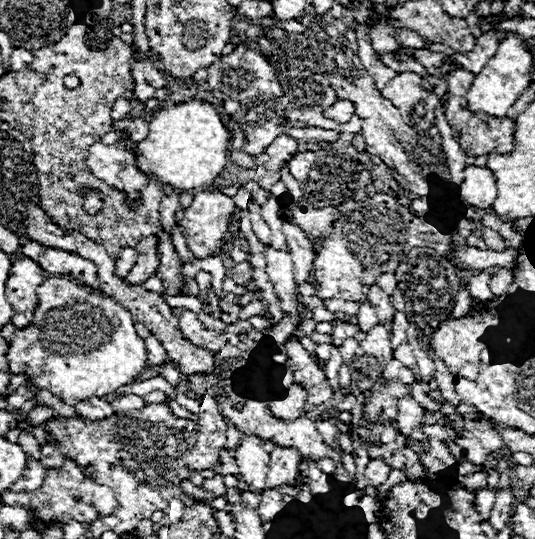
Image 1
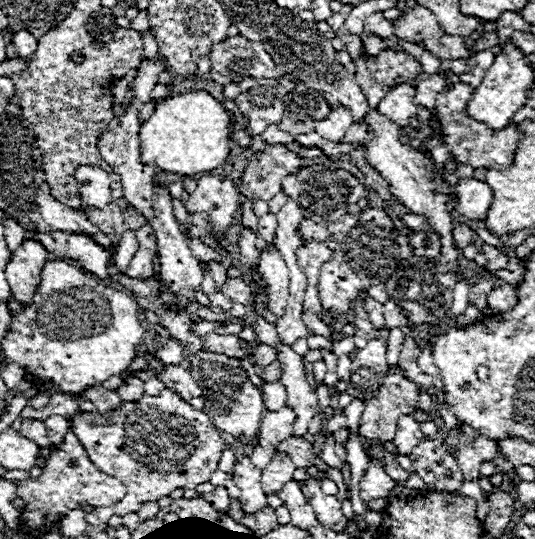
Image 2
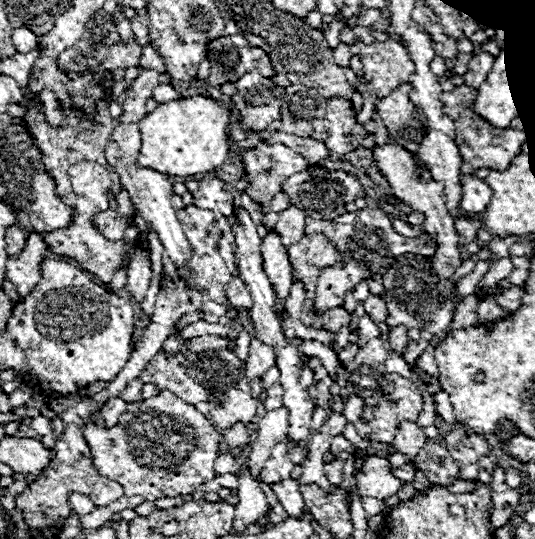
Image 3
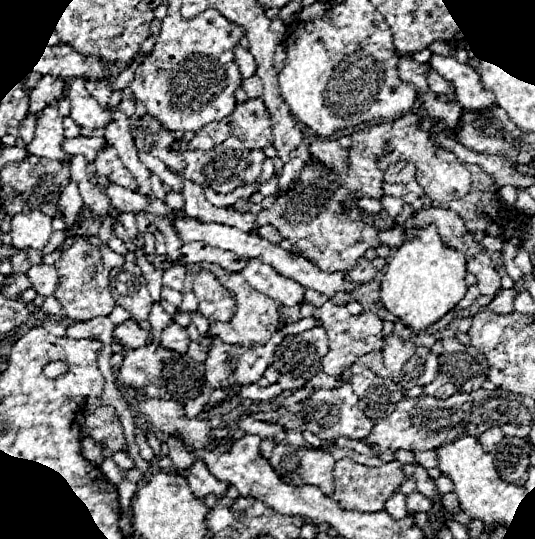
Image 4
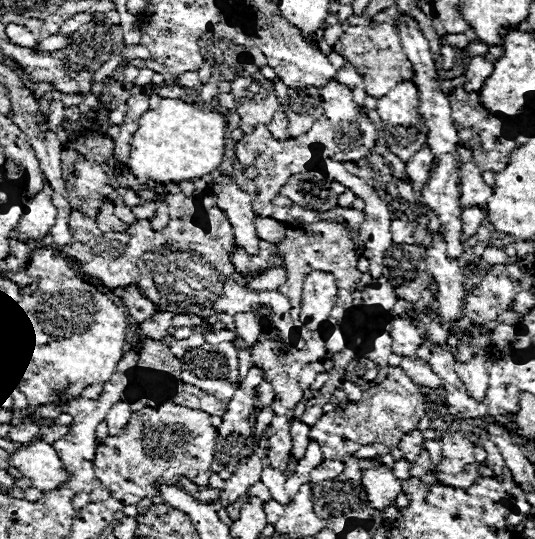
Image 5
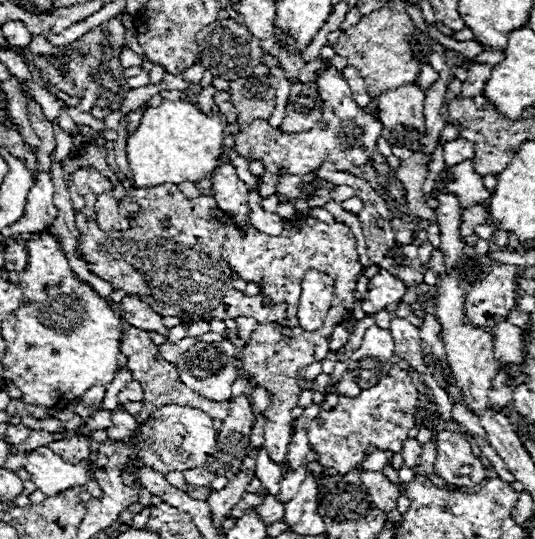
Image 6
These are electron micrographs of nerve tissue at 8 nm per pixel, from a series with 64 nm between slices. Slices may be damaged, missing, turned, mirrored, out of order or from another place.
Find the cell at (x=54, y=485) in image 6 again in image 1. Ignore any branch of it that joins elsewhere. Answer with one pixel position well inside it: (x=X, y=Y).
(x=4, y=462)

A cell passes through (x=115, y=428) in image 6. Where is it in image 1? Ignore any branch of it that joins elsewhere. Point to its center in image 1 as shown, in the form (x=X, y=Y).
(x=93, y=408)

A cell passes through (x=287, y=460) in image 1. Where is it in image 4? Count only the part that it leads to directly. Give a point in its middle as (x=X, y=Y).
(x=107, y=165)

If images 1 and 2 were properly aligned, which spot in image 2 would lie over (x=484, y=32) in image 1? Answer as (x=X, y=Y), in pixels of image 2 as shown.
(x=480, y=47)

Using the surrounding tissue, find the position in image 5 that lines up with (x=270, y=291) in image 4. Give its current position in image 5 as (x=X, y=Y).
(x=283, y=254)

